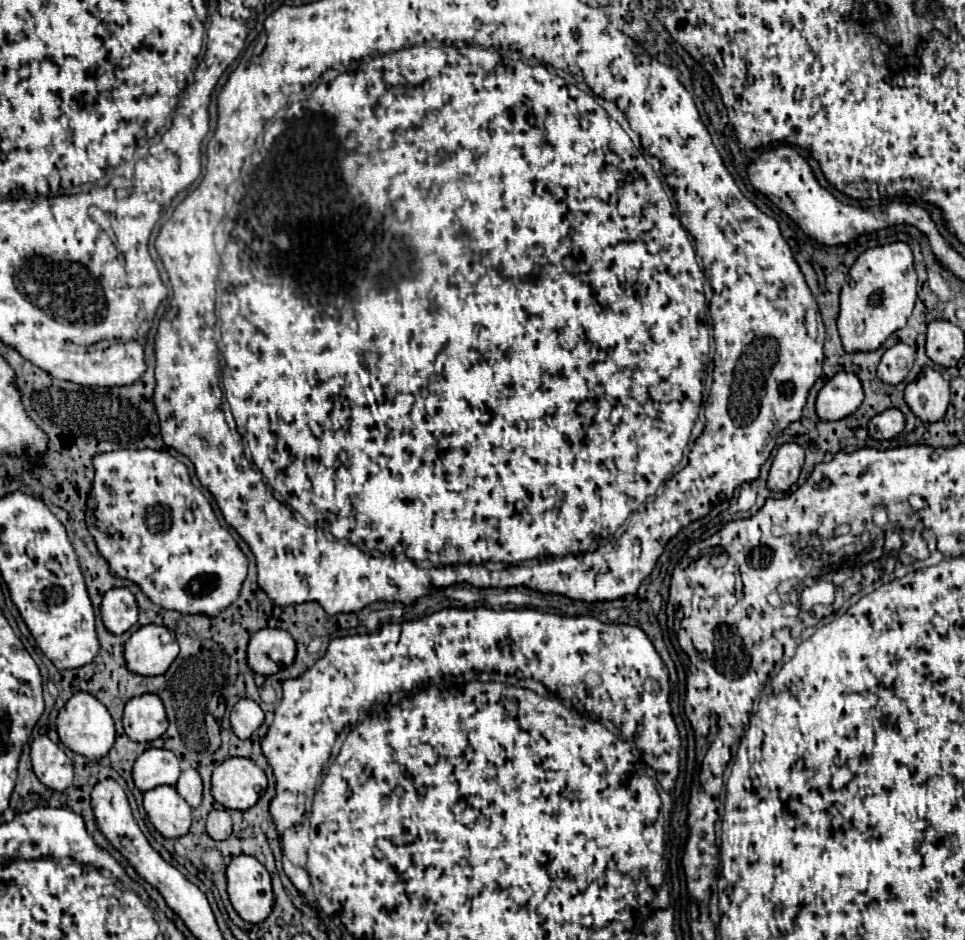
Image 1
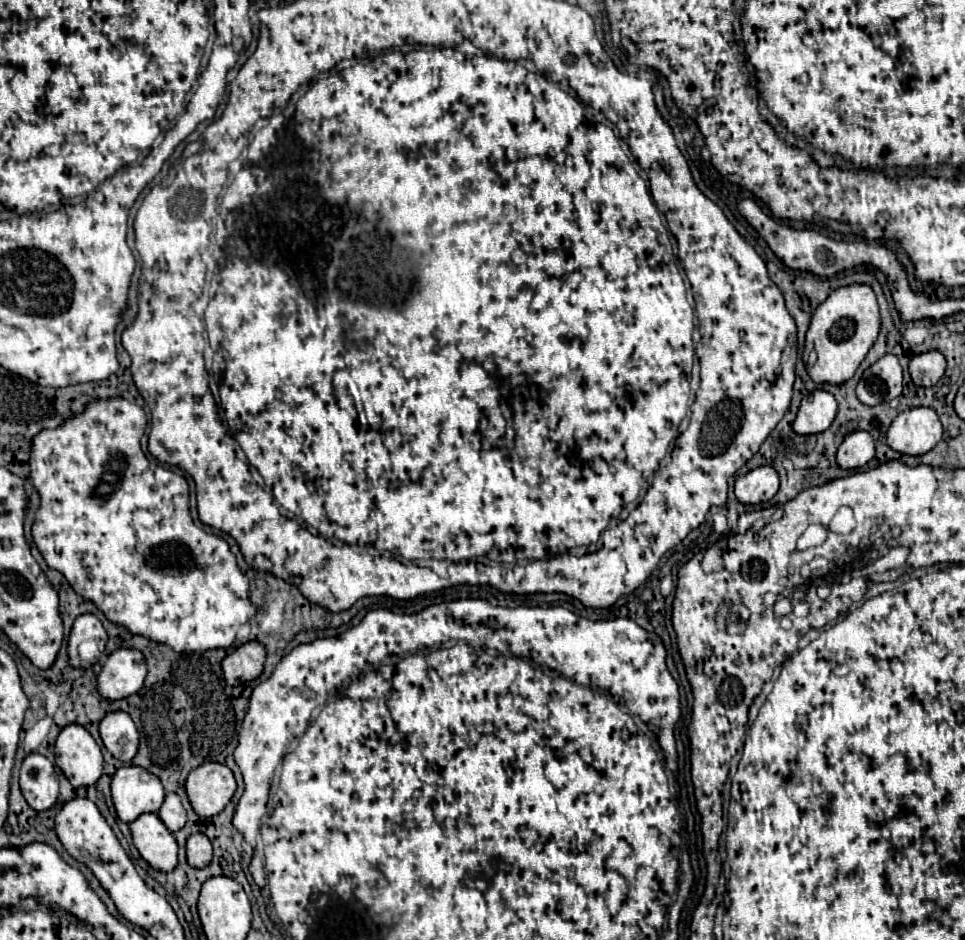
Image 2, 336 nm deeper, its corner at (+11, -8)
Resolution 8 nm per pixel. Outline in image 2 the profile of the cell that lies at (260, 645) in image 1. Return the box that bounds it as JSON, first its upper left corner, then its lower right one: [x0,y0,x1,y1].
[222,640,266,686]

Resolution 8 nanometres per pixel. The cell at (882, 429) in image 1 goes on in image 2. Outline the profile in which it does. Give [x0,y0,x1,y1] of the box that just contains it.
[836,430,874,468]

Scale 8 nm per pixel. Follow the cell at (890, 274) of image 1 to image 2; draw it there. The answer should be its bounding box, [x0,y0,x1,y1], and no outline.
[804,284,880,384]

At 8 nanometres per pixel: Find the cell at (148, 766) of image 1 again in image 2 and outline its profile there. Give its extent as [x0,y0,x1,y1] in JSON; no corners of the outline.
[112,766,164,822]

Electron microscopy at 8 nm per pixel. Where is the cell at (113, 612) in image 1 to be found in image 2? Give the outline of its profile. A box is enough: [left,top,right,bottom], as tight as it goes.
[68,614,108,666]

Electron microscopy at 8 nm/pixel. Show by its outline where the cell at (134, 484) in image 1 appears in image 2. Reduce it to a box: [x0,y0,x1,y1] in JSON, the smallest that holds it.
[30,398,256,652]

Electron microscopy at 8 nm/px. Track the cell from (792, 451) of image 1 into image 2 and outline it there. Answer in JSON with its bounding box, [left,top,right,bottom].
[734,466,780,504]

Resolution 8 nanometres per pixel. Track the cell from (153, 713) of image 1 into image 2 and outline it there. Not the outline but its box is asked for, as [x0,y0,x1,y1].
[100,710,140,762]

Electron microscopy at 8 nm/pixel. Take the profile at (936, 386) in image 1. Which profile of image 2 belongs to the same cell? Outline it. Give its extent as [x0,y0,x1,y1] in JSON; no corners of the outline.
[888,408,942,456]

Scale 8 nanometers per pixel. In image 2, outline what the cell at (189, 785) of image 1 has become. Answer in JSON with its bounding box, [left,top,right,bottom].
[158,792,188,832]

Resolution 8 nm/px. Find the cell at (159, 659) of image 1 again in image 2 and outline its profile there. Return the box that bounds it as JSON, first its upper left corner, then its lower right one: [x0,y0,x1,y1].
[98,648,146,700]

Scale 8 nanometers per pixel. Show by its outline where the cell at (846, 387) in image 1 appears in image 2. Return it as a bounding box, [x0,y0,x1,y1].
[794,390,838,434]

